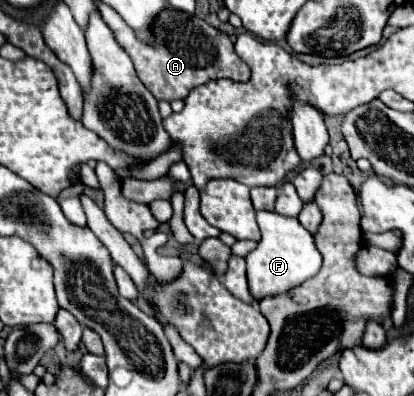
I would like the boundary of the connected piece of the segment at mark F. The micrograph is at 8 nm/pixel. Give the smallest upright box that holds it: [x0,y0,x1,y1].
[245,211,321,299]

